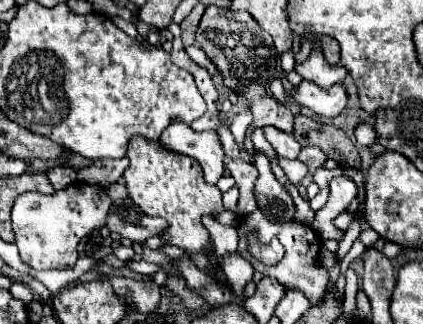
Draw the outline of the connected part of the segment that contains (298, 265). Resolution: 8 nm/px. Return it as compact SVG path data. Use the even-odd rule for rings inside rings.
M254 211L252 215L248 215L242 225L238 227L238 235L240 235L240 243L238 243L238 253L240 255L248 255L248 261L252 263L252 267L256 271L260 271L266 277L278 279L280 285L284 285L286 289L298 289L304 293L304 297L312 303L312 305L320 305L326 299L328 293L328 269L320 265L318 257L320 257L320 237L314 233L314 229L310 225L298 223L298 221L288 221L288 223L270 223L264 215L260 215L260 211ZM248 233L256 233L258 243L260 245L268 245L272 237L278 237L280 243L284 245L286 253L282 257L282 261L274 267L266 267L264 263L260 263L256 257L250 255L248 245L246 245L246 237Z

